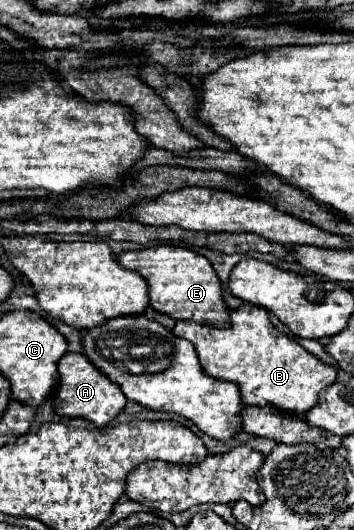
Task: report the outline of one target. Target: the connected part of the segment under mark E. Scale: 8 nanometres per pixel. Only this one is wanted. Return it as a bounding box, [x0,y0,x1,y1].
[118,244,230,328]

